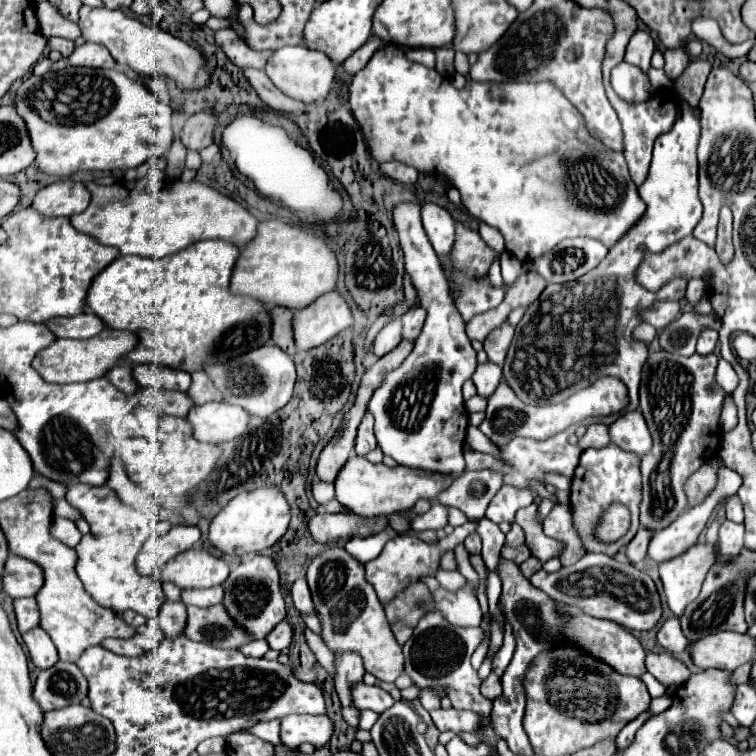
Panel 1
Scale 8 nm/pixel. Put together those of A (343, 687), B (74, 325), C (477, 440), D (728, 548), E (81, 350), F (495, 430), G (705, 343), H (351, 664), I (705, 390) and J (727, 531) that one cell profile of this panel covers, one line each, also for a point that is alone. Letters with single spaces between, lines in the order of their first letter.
A H
B
C
D J
E
F
G
I

